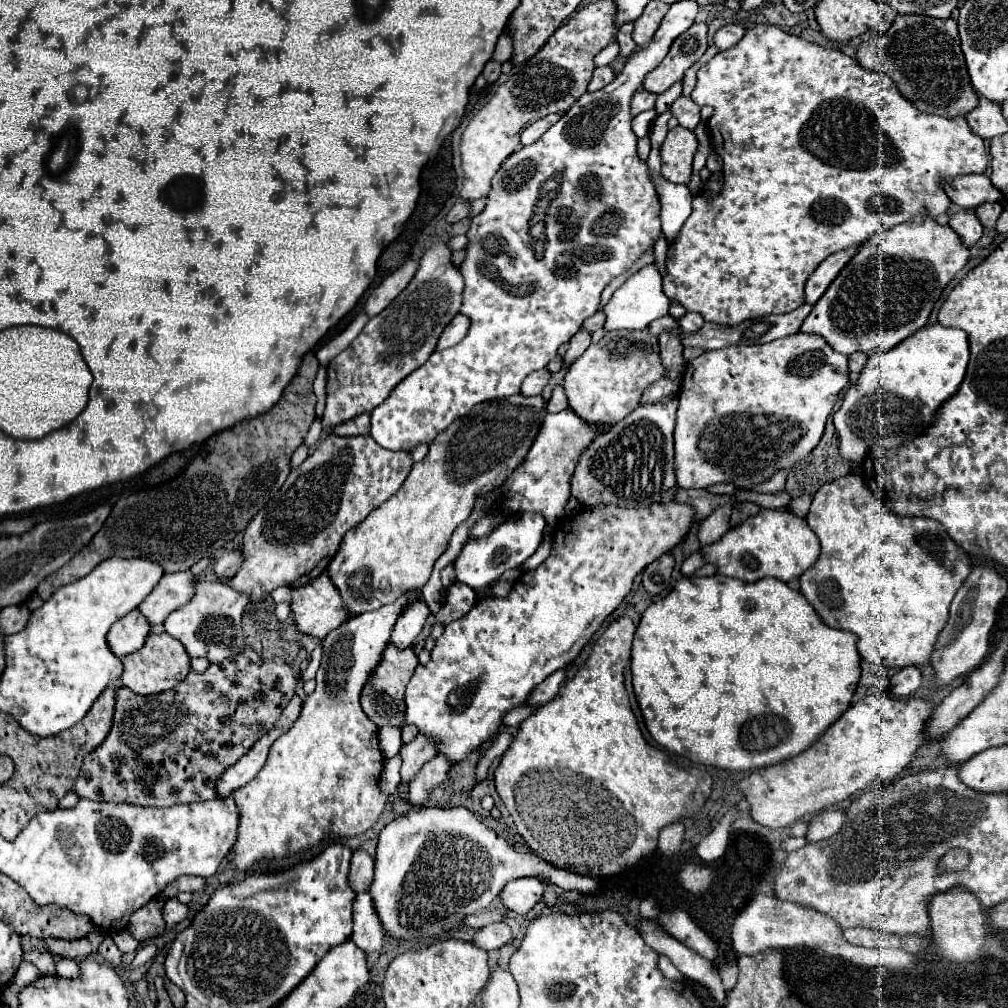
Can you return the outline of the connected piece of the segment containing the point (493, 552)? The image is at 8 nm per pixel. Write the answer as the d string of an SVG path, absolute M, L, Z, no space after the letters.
M516 513L508 517L504 523L500 523L490 535L480 539L468 539L460 557L454 563L458 581L470 585L472 589L480 589L480 587L484 589L492 585L496 579L500 579L504 571L522 565L540 547L544 539L544 527L546 521L540 513L522 513L522 515Z

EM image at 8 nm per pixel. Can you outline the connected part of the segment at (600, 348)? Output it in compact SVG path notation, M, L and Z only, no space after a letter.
M610 331L598 345L590 345L564 377L564 389L570 403L582 419L592 425L614 425L638 407L642 391L664 373L658 355L658 339L648 331Z

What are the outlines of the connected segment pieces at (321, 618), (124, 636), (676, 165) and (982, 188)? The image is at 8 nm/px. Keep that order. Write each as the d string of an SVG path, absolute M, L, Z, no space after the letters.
M318 575L312 583L292 591L292 613L298 629L318 639L348 619L348 609L328 575Z
M136 609L132 613L124 615L124 619L116 621L112 625L112 629L108 631L106 639L108 639L108 645L112 647L112 651L118 657L124 657L124 655L138 651L146 643L148 635L150 635L150 623Z
M674 127L668 131L666 141L662 145L662 177L672 183L688 183L692 173L692 159L698 151L700 143L694 131L684 127Z
M984 173L956 177L944 189L948 191L952 203L962 209L976 209L980 203L996 203L1000 199L1000 191Z

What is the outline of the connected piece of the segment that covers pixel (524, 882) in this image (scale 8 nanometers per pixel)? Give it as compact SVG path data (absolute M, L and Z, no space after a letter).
M520 877L510 881L500 897L506 909L514 913L528 913L544 895L544 885L538 877Z

